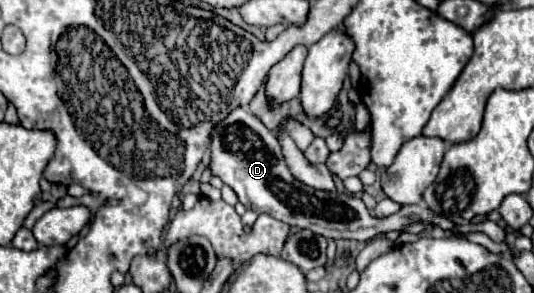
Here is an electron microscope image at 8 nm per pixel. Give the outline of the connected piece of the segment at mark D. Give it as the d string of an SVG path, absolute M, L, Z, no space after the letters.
M246 108L232 110L222 122L214 126L208 144L208 156L208 168L212 176L218 176L224 184L228 184L248 210L254 210L258 214L266 212L276 220L282 220L290 226L312 230L314 234L320 234L324 238L368 242L374 236L386 234L390 230L402 230L412 222L432 224L442 230L456 228L456 224L450 218L438 216L436 212L428 210L424 202L418 206L402 206L396 214L388 218L374 218L368 214L364 202L356 196L340 192L322 192L304 186L302 182L296 182L296 178L292 178L284 162L278 138Z

